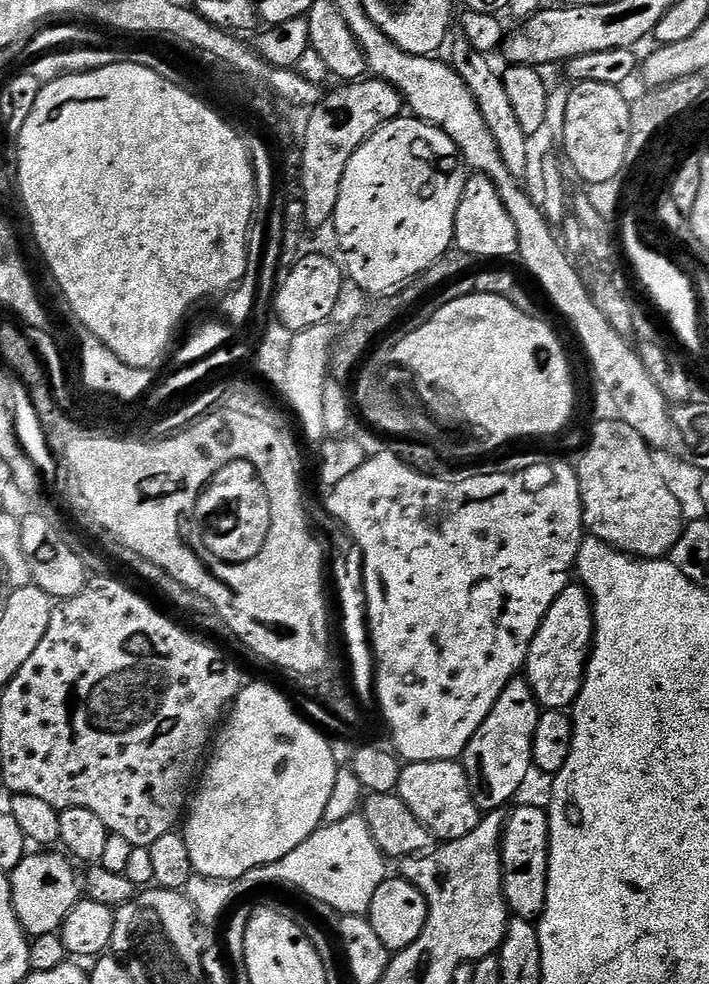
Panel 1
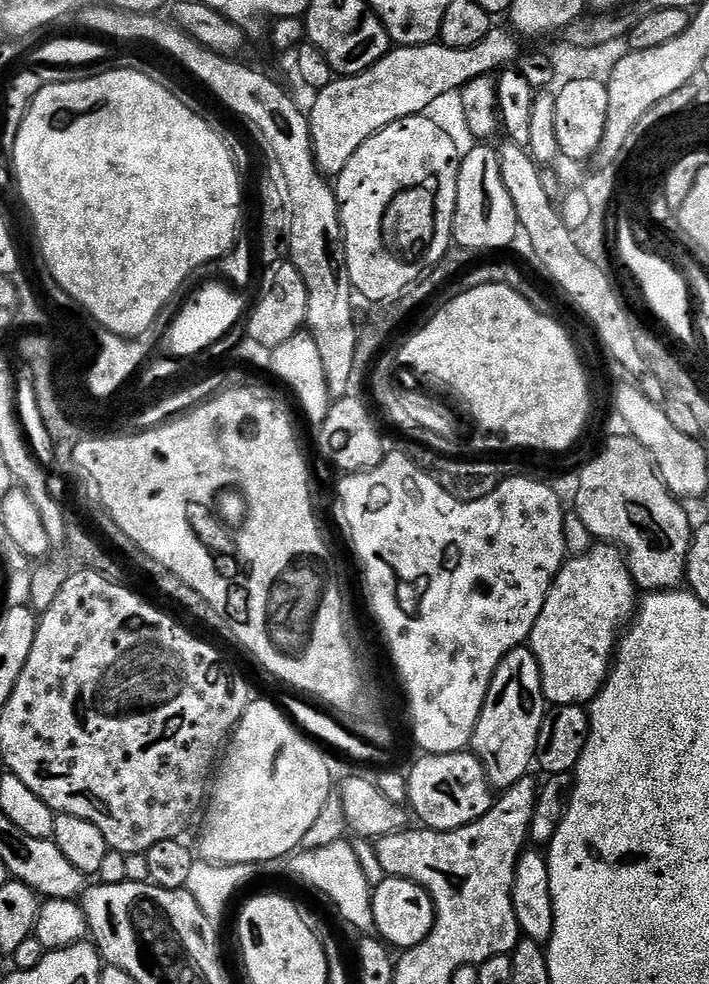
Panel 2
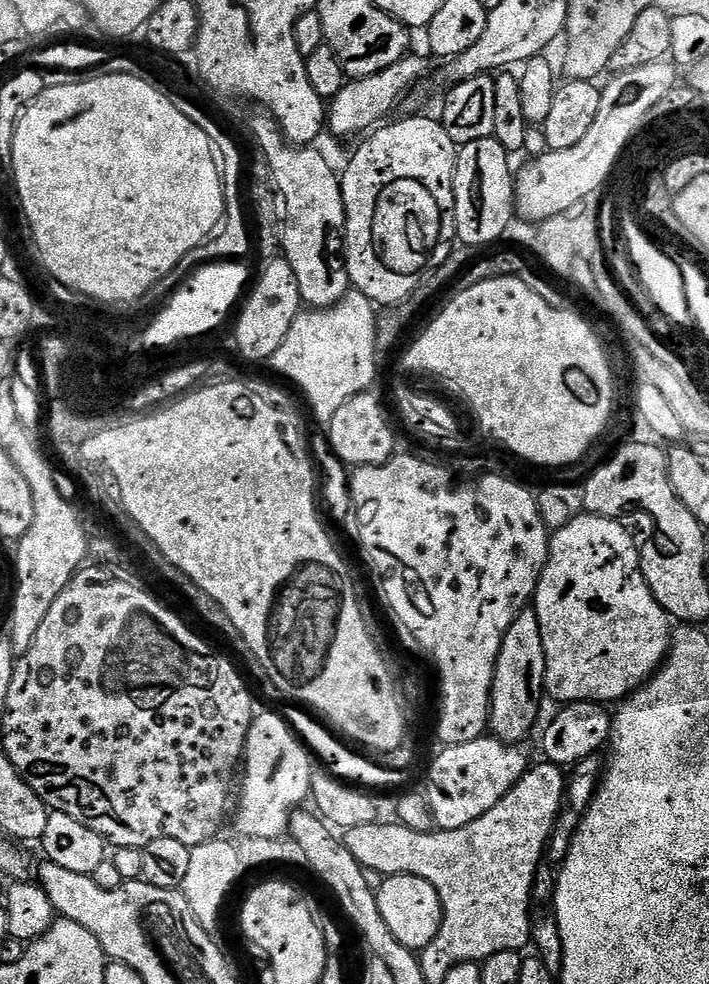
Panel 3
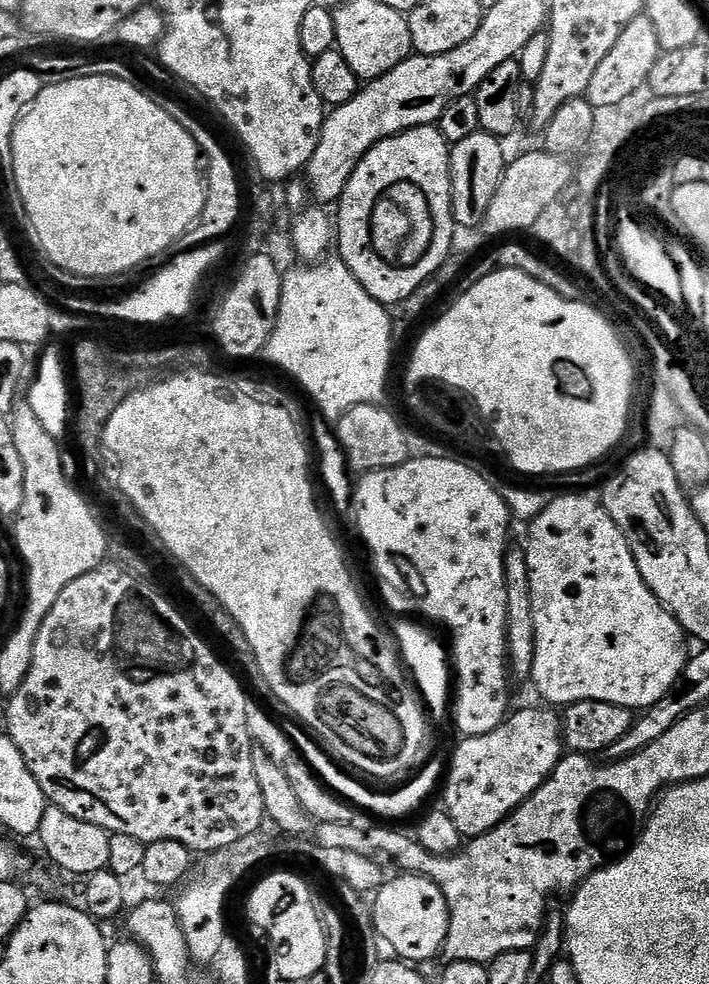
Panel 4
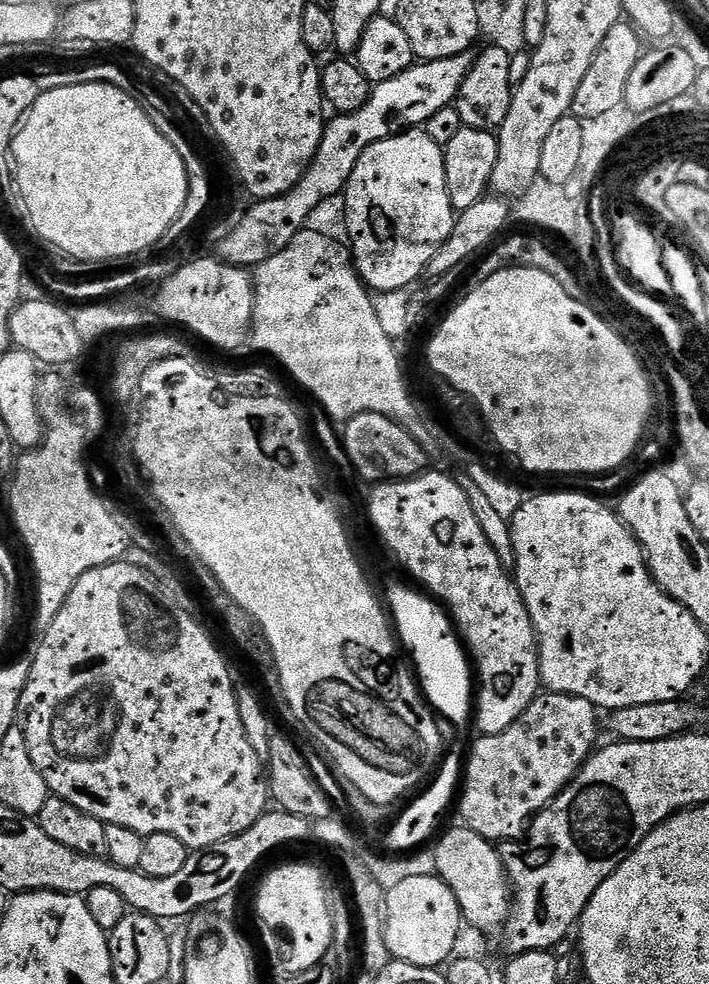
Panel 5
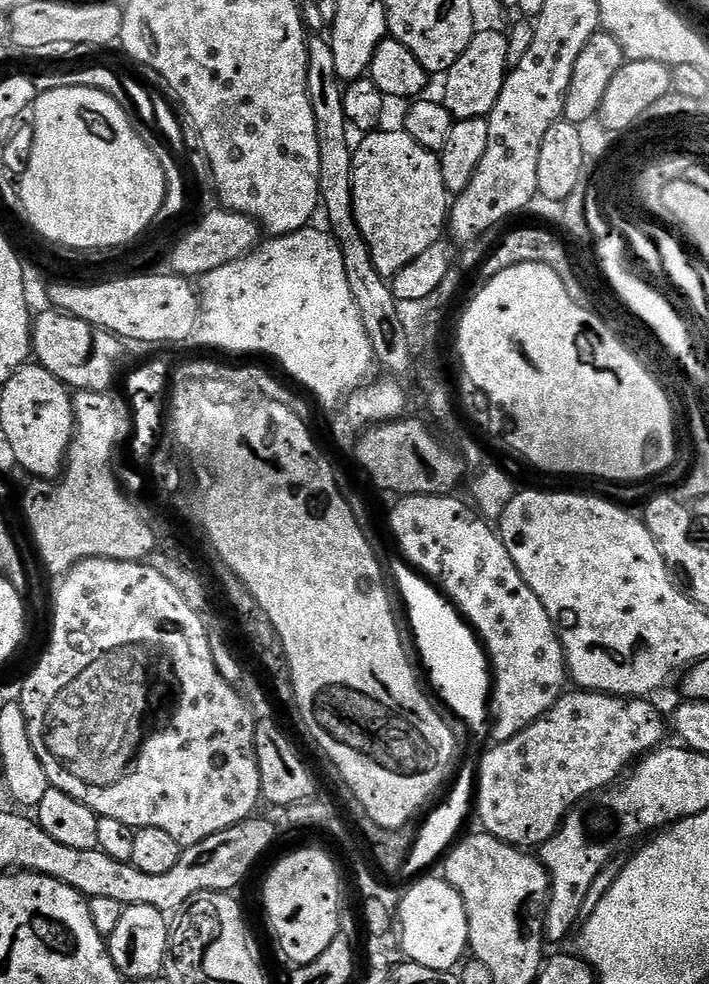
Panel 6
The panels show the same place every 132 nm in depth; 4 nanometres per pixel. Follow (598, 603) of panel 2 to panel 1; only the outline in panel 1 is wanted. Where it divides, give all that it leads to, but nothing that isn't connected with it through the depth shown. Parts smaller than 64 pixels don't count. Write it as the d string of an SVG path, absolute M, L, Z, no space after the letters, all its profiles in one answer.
M569 583L562 594L554 598L554 606L550 606L544 615L542 626L538 634L534 634L528 651L526 679L541 709L568 710L576 703L582 690L584 669L588 666L593 631L592 597L579 583Z

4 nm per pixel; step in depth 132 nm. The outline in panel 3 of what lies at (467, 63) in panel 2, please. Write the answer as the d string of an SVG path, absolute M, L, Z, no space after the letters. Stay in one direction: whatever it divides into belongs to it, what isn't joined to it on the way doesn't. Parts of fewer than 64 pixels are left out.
M409 54L394 62L394 66L386 66L386 70L378 74L370 74L361 80L349 79L343 90L327 105L327 131L332 131L336 136L356 136L359 132L367 133L375 129L391 117L388 115L395 110L396 103L415 86L416 80L422 79L427 72L427 62L420 56Z

